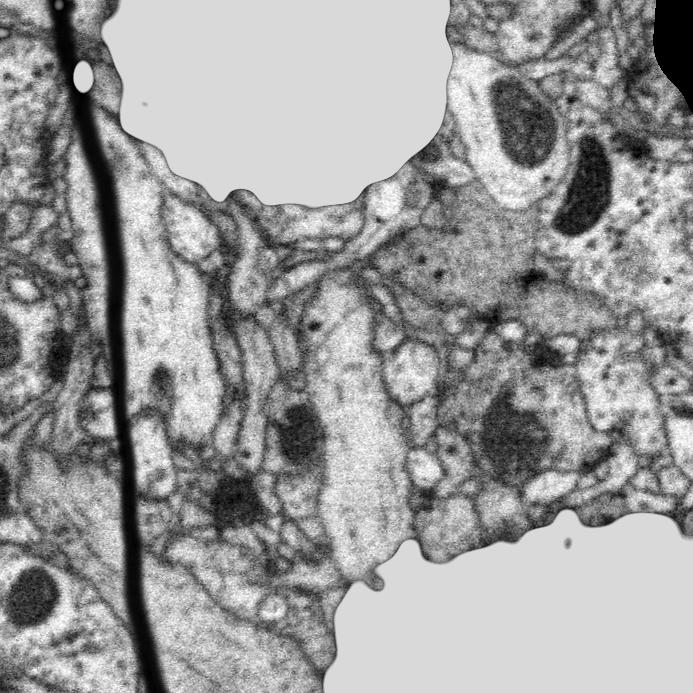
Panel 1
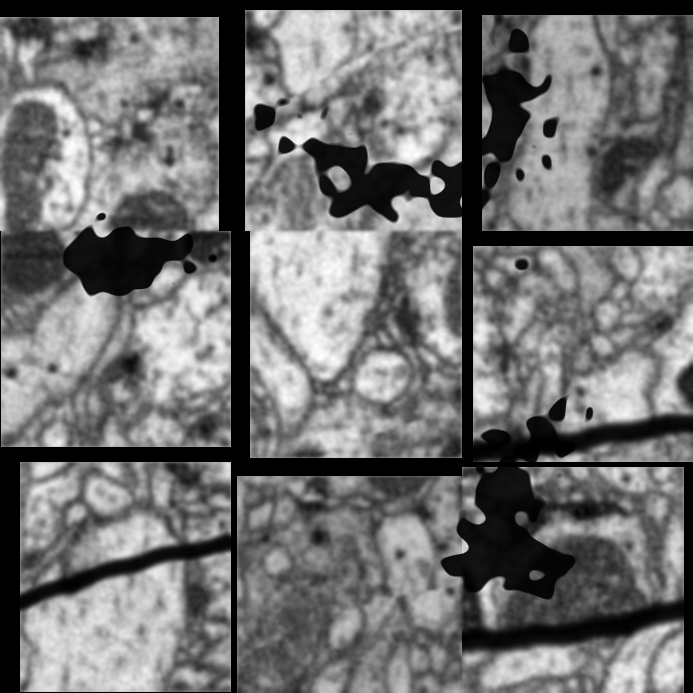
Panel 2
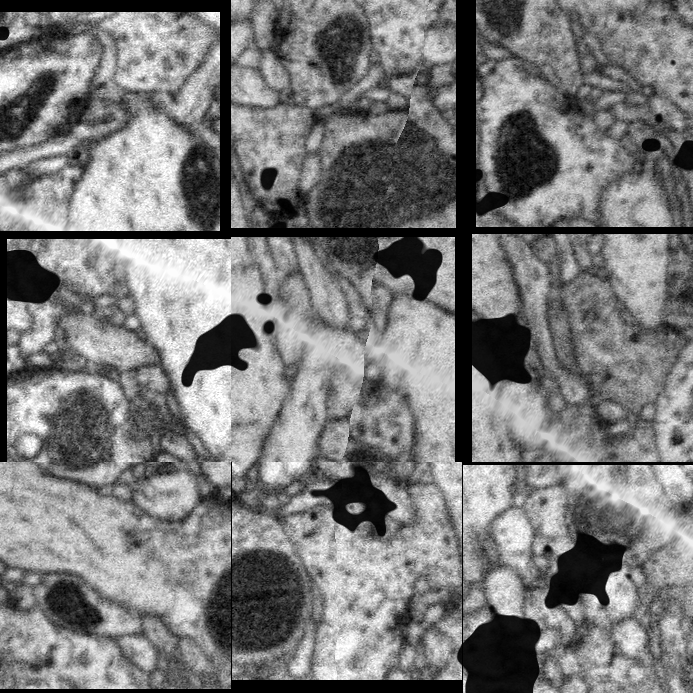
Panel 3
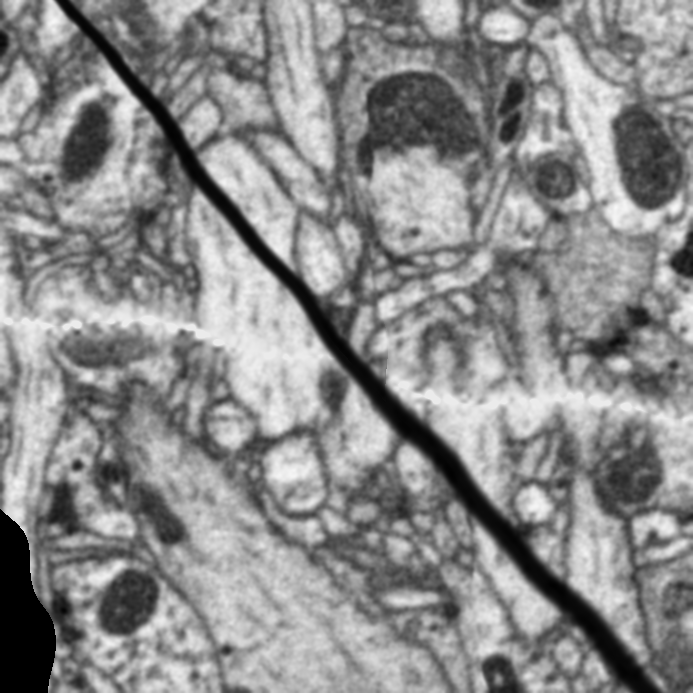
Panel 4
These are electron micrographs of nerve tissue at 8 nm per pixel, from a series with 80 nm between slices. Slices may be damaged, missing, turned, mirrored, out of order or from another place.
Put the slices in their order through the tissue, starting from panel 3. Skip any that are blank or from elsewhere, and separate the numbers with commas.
3, 2, 1, 4

